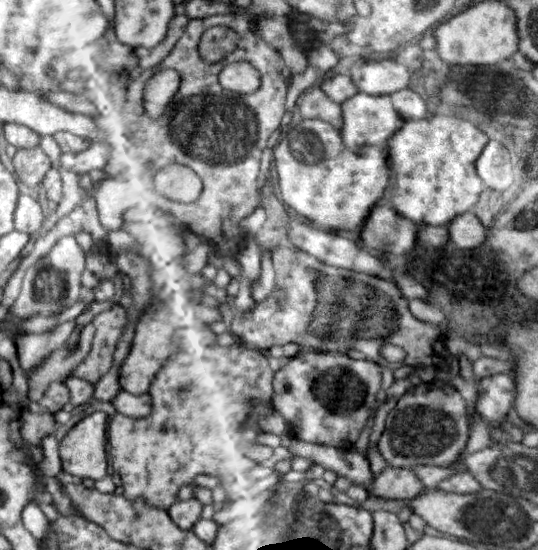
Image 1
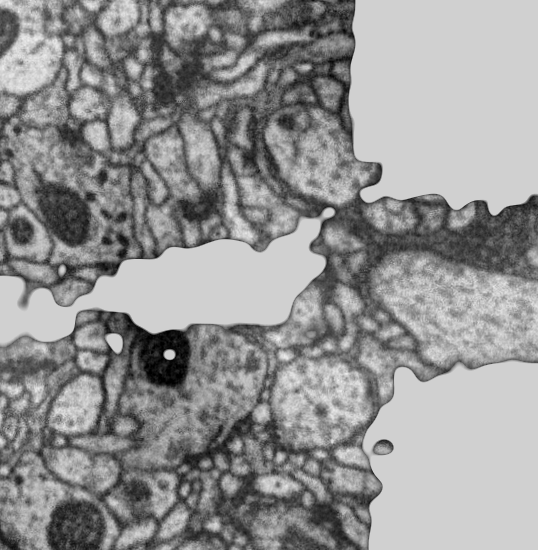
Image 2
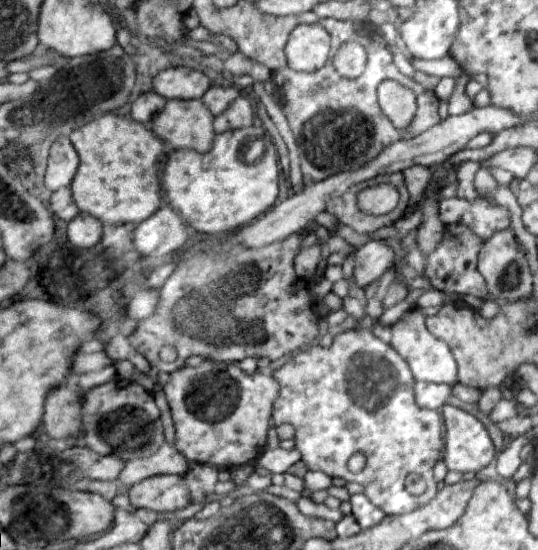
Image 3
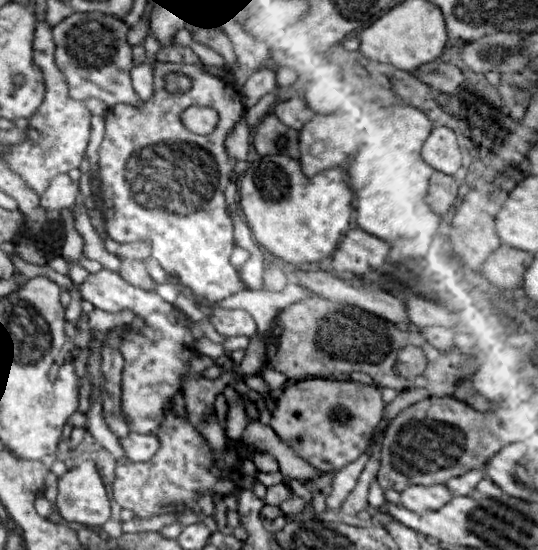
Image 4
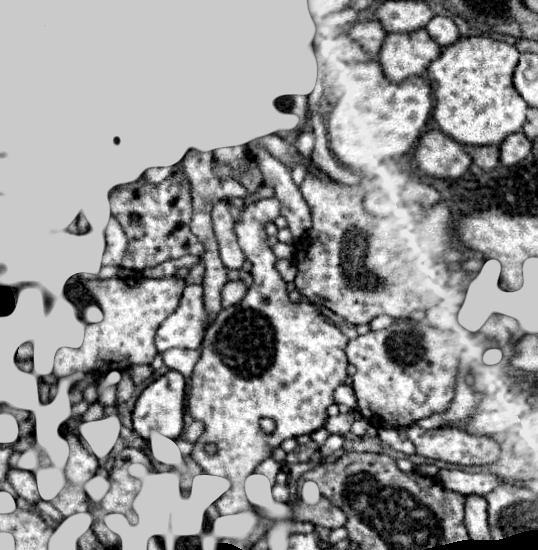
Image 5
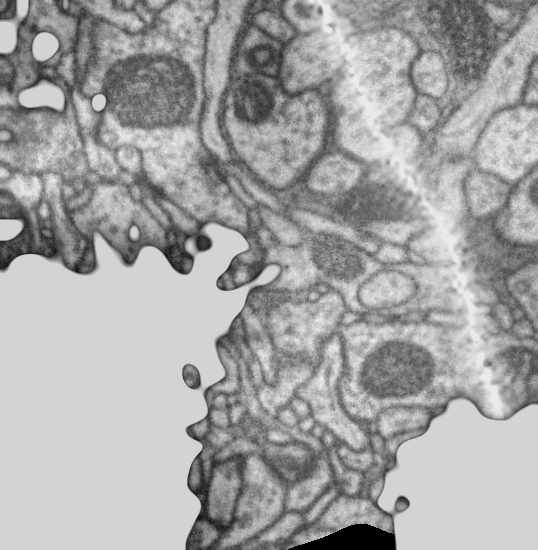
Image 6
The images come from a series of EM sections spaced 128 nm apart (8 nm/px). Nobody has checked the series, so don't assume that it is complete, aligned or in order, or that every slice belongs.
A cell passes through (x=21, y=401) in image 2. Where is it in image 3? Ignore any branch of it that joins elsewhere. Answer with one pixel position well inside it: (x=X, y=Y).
(x=490, y=397)

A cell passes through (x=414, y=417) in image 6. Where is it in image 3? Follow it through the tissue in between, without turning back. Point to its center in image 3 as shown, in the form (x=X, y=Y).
(x=166, y=494)

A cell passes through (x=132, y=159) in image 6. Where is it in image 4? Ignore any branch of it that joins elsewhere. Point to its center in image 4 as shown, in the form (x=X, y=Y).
(x=141, y=251)

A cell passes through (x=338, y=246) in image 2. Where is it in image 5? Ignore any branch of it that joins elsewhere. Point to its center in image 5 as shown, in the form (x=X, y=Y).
(x=416, y=194)

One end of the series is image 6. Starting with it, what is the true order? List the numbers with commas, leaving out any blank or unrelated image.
6, 4, 1, 3, 5, 2

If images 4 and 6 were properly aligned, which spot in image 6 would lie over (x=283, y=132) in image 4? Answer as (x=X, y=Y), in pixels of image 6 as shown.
(x=270, y=48)

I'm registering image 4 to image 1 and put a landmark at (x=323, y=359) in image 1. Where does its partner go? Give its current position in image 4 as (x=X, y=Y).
(x=319, y=387)

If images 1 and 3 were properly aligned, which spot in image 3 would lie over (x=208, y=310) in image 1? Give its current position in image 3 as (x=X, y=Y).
(x=342, y=318)

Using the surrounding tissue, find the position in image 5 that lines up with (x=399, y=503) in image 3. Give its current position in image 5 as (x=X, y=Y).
(x=227, y=469)

